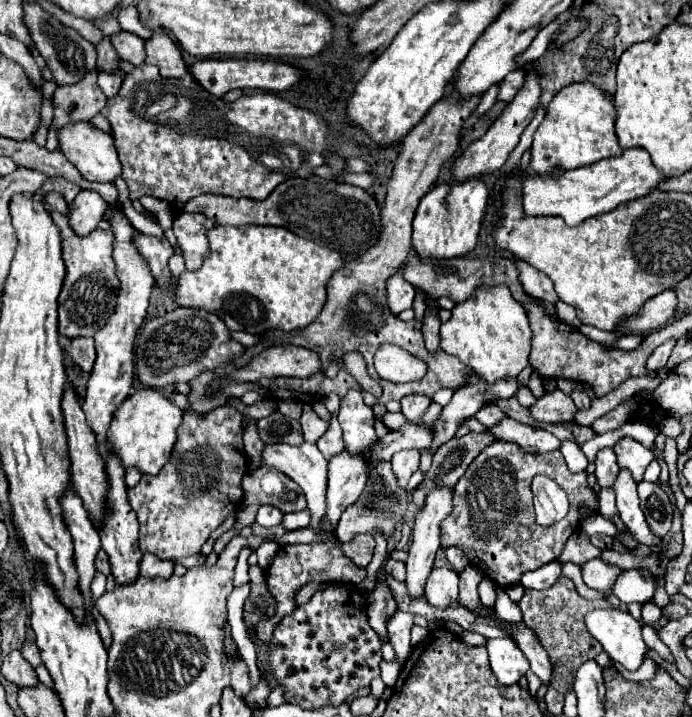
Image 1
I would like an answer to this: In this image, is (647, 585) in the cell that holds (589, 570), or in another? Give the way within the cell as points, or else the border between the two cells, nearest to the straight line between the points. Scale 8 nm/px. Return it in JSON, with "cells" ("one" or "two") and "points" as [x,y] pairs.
{"cells":"two","points":[[611,595],[612,585],[615,584],[616,577],[620,574],[620,571],[622,570]]}

